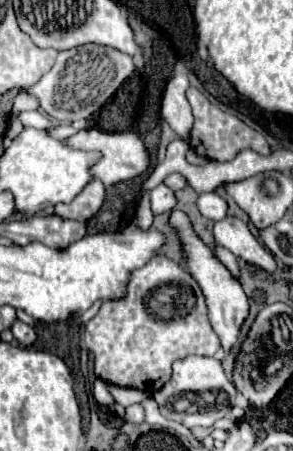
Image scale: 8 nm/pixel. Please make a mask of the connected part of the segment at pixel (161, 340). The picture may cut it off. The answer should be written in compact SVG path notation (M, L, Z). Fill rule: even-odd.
M155 254L141 270L133 270L127 286L125 298L117 298L117 302L103 302L99 312L87 322L85 344L95 358L95 374L115 386L137 388L143 392L155 392L163 386L163 382L171 376L171 364L175 360L187 358L191 354L213 356L219 350L219 338L211 328L207 318L205 296L195 282L195 278L183 270L177 262L163 254ZM169 282L185 282L193 290L193 310L185 314L185 318L171 318L169 322L155 320L143 306L143 298L149 290L159 284Z

